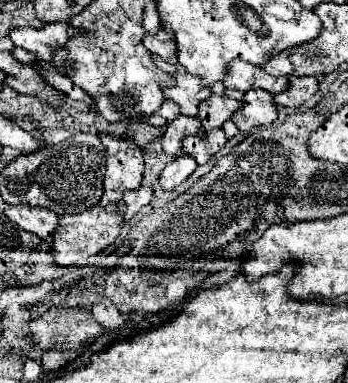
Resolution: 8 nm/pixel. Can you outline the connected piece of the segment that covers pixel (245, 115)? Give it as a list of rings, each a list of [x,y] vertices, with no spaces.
[[[249,89],[241,101],[241,109],[231,117],[239,129],[271,125],[277,119],[277,105],[271,93]]]

